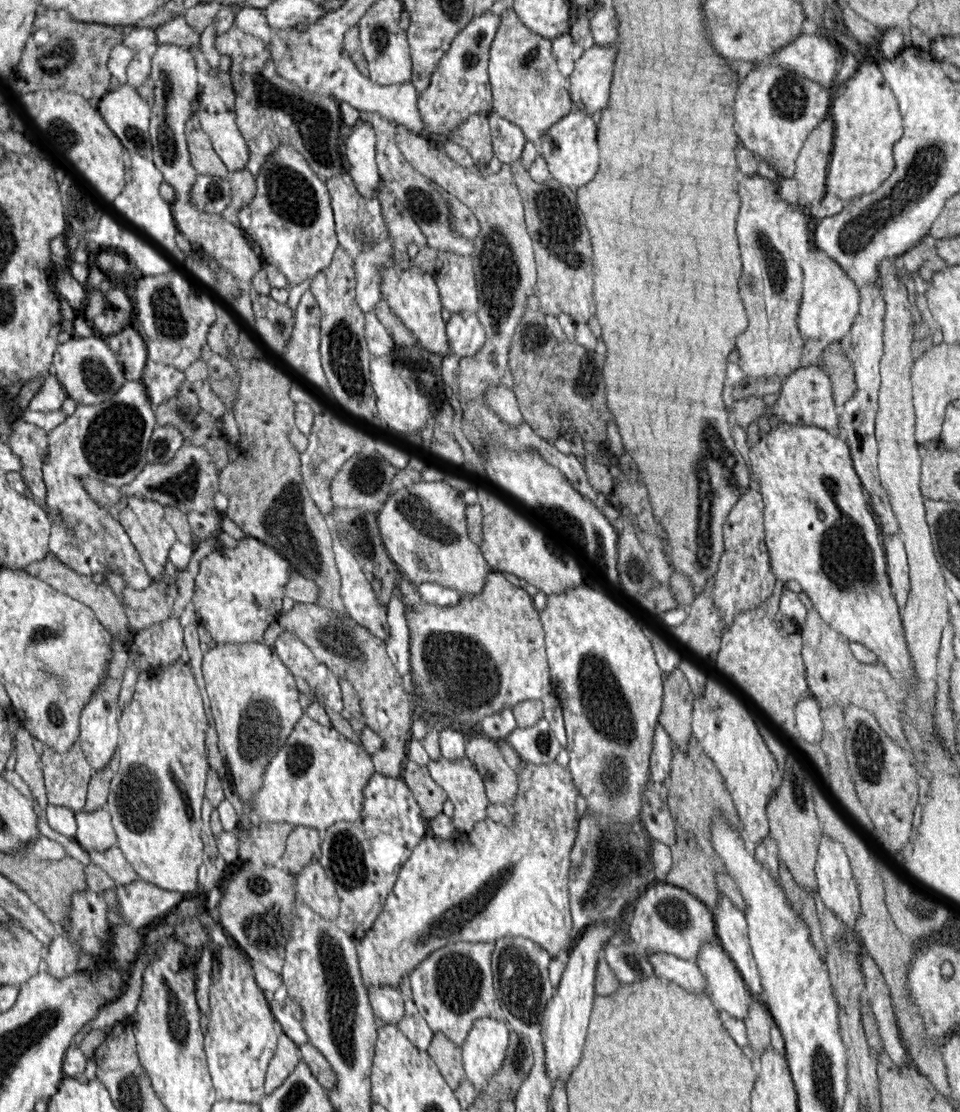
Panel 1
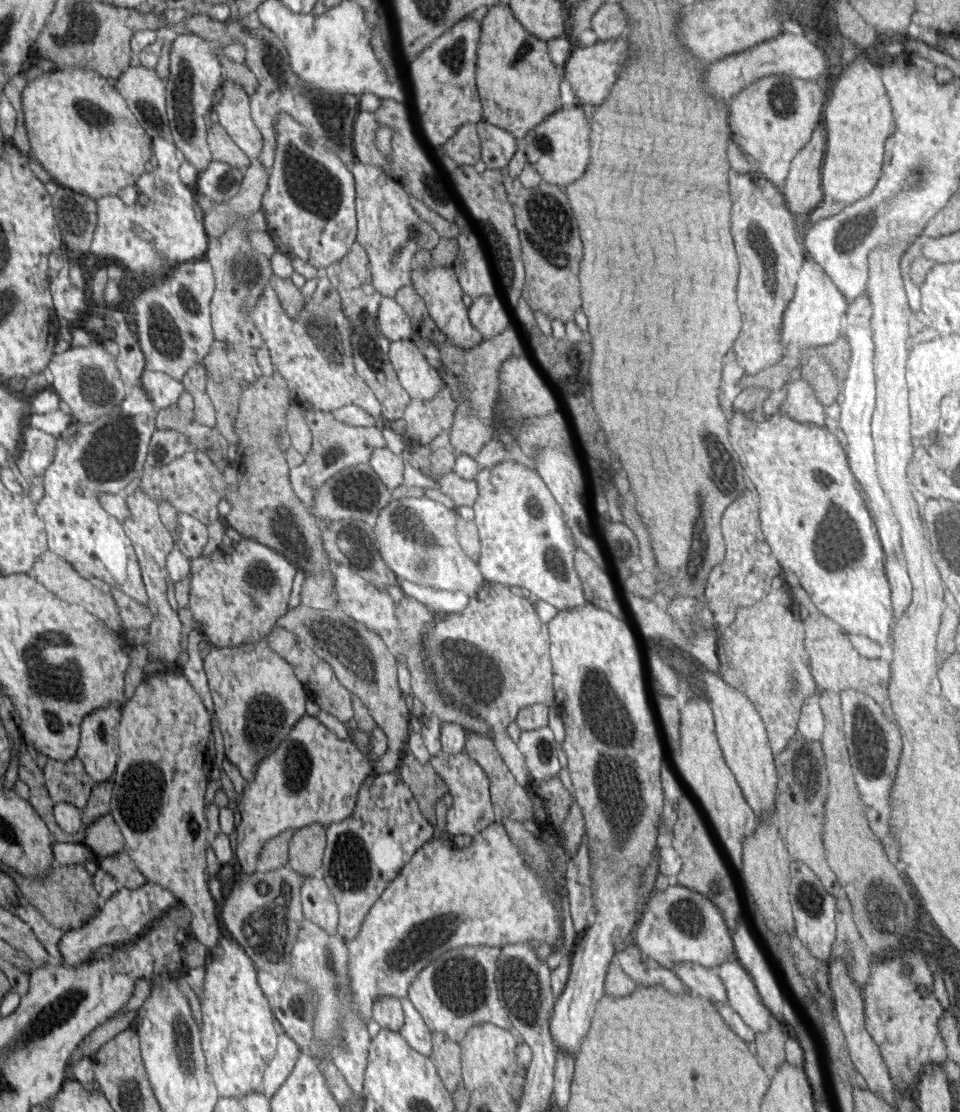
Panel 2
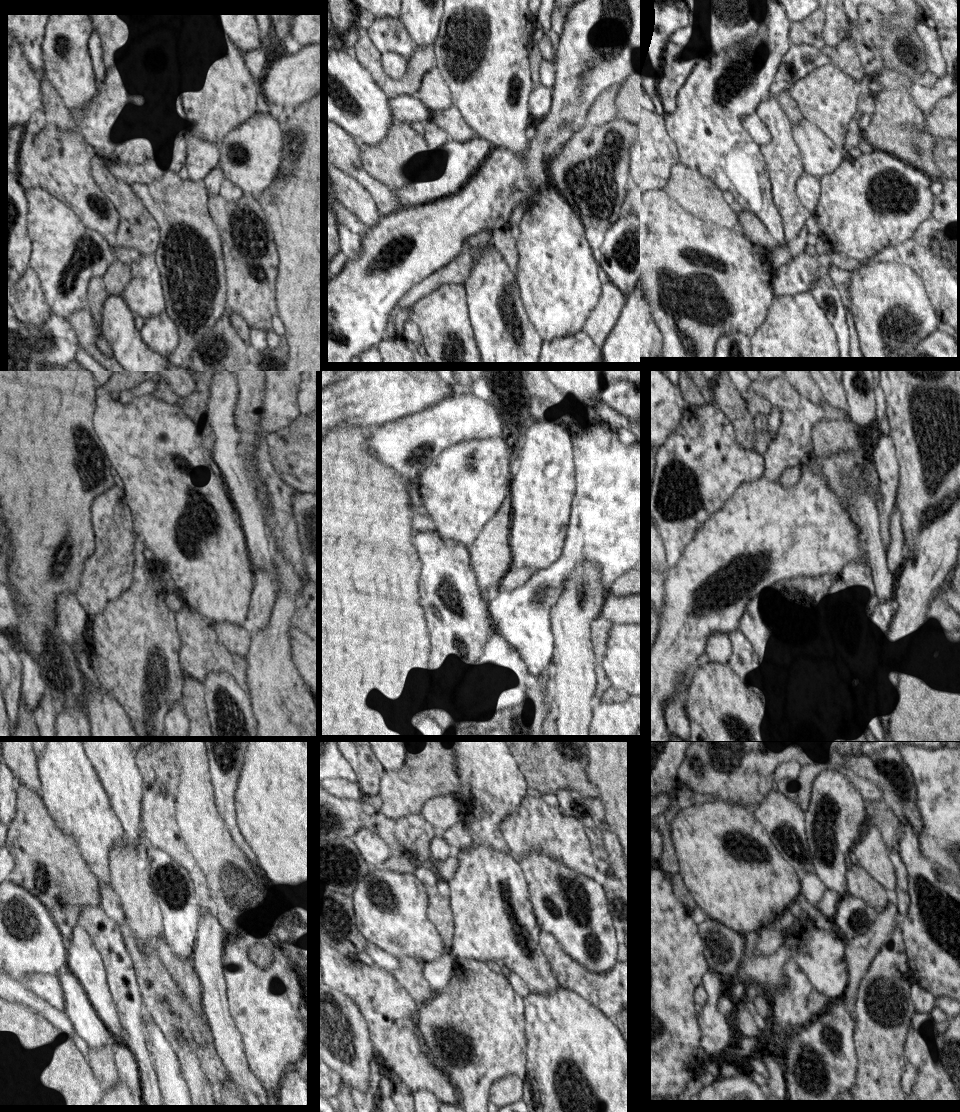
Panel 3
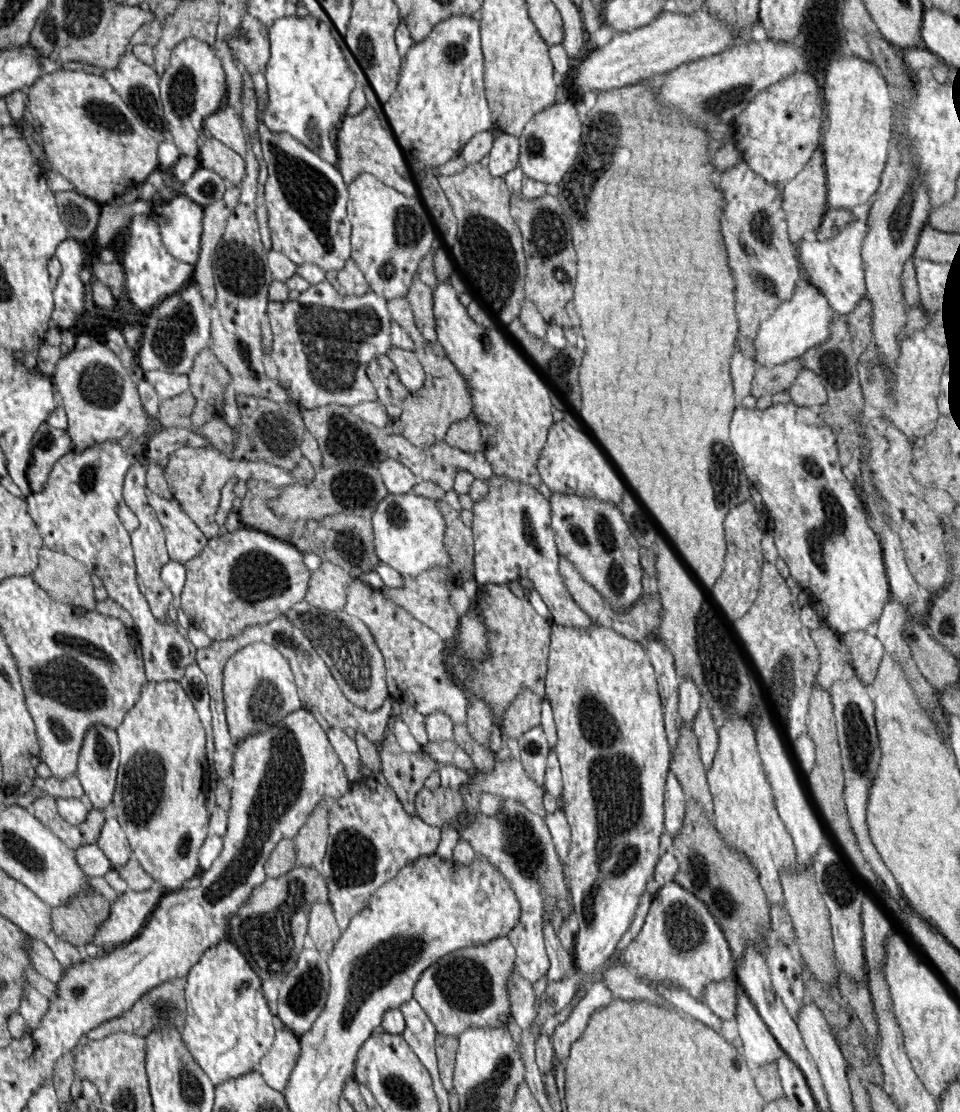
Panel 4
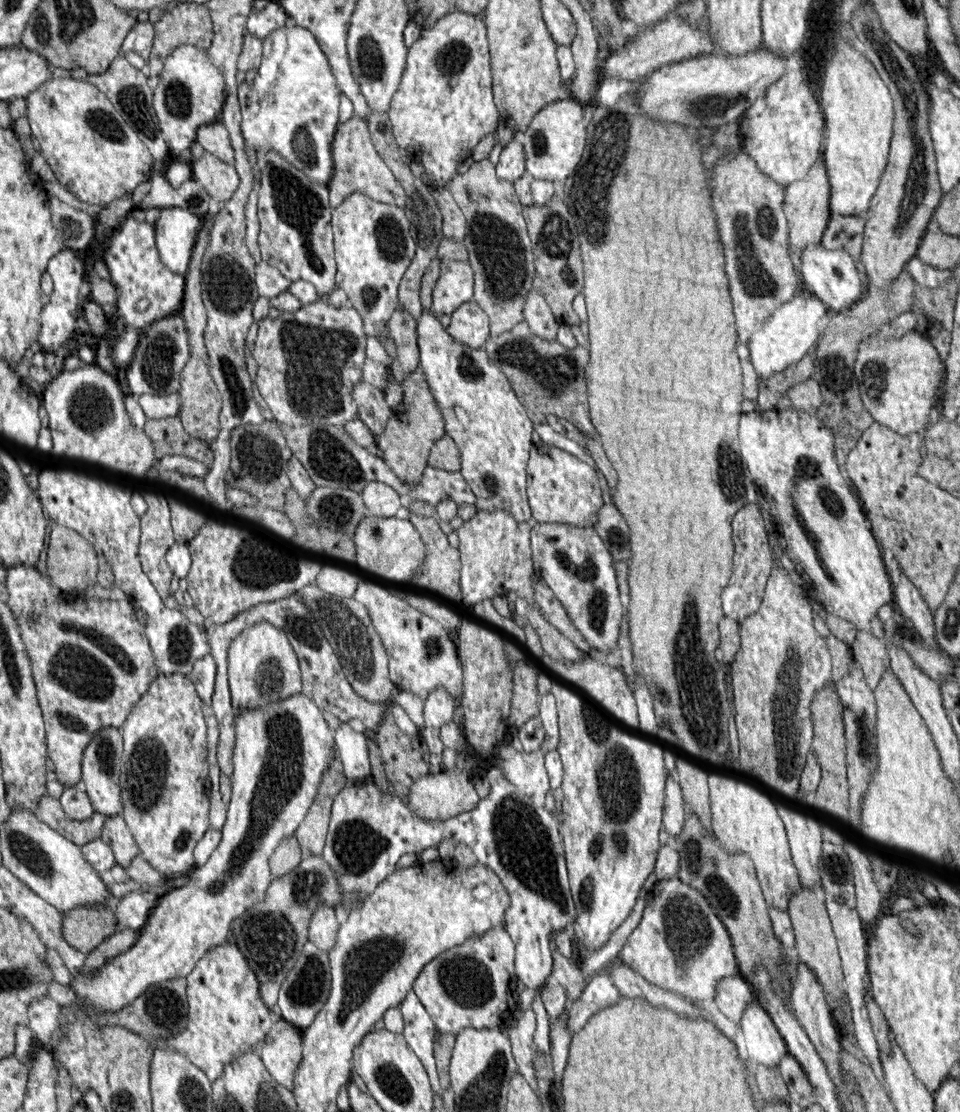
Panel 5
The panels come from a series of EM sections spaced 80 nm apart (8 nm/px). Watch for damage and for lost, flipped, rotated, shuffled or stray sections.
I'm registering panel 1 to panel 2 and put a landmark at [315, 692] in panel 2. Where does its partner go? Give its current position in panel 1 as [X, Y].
[311, 691]

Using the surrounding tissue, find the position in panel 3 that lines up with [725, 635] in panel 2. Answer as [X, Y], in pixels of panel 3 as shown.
[94, 624]

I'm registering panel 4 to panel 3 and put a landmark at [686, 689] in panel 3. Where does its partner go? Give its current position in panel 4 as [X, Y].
[358, 1058]

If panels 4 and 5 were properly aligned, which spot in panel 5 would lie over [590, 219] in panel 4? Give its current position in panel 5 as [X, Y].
[598, 218]

